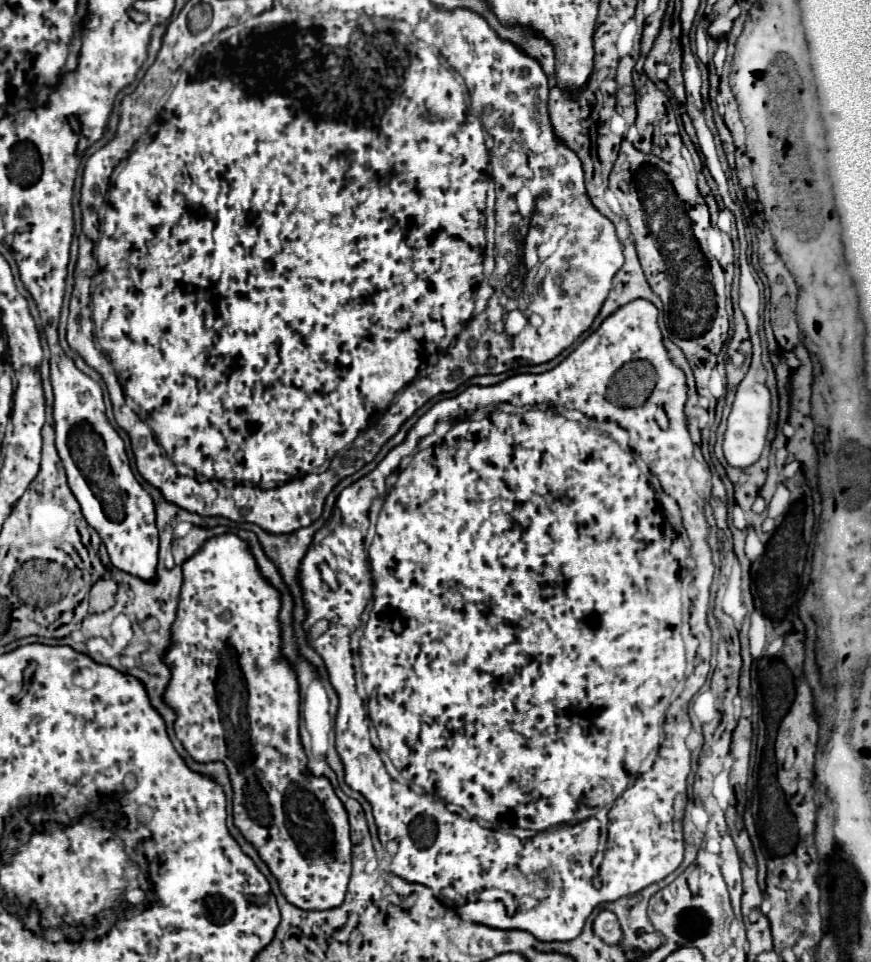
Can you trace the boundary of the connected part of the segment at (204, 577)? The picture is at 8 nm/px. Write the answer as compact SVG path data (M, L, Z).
M223 534L217 538L211 538L205 542L205 546L183 564L183 588L181 588L181 602L177 608L177 620L173 624L173 646L165 654L165 662L171 668L171 682L165 692L167 704L177 712L175 720L175 734L185 746L185 750L197 760L197 762L213 762L221 760L227 764L231 784L233 784L233 822L235 826L243 832L245 840L251 842L259 856L267 862L271 874L277 878L279 888L283 896L297 908L301 910L329 910L337 908L343 904L349 876L351 876L351 840L349 840L349 822L347 822L347 812L341 804L341 800L335 796L333 786L329 784L327 778L315 778L307 772L307 756L303 752L301 740L299 740L299 692L297 692L297 678L295 672L289 668L285 660L279 660L281 652L281 628L279 628L279 592L259 574L257 564L249 552L249 546L237 538L235 534Z

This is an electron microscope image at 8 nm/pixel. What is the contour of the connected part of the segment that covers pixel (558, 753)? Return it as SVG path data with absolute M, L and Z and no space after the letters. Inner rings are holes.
M639 298L639 300L635 300L635 302L629 302L629 304L627 304L627 306L621 306L621 308L619 308L619 310L615 310L615 314L609 314L609 316L607 316L607 318L605 318L605 320L603 320L603 322L601 322L601 326L599 326L599 328L597 328L597 330L595 330L595 332L593 332L593 334L591 334L591 336L589 336L589 338L585 338L585 340L583 340L583 342L581 342L581 344L579 344L579 346L577 346L577 348L575 348L575 350L573 350L573 352L571 352L571 354L569 354L569 356L567 356L567 358L565 358L565 360L563 360L563 362L561 362L561 364L557 364L557 366L555 366L555 368L553 368L553 370L549 370L549 372L543 372L543 374L517 374L517 376L511 376L511 378L507 378L507 380L503 380L503 382L501 382L501 384L493 384L493 386L469 386L469 388L467 388L467 390L463 390L463 392L461 392L461 394L457 394L457 396L453 396L453 398L445 398L445 400L441 400L441 402L439 402L439 404L435 404L435 406L433 406L433 408L431 408L431 410L429 410L429 412L427 412L427 414L423 414L423 416L421 416L421 418L419 418L419 420L417 420L417 424L415 424L415 426L413 426L413 428L411 428L411 430L409 430L409 434L407 434L407 438L405 438L405 440L403 440L403 442L401 442L401 444L399 444L399 446L397 446L397 448L393 448L393 449L392 449L392 450L391 450L391 451L390 451L390 452L389 452L389 453L388 453L388 454L387 454L387 455L386 455L386 457L385 457L385 458L384 458L384 459L383 459L383 460L382 460L382 461L381 461L381 462L380 462L380 463L379 463L379 465L378 465L378 466L377 466L377 467L376 467L376 468L375 468L375 469L374 469L374 470L373 470L373 471L372 471L372 472L370 472L370 473L368 473L368 474L367 474L367 475L365 475L365 476L364 476L364 477L362 477L362 478L361 478L361 479L359 479L359 480L358 480L358 481L356 481L356 482L354 482L354 483L353 483L353 484L351 484L351 485L350 485L350 486L348 486L348 487L346 487L346 488L345 488L345 489L344 489L344 490L342 490L342 492L341 492L341 493L340 493L340 495L339 495L339 496L338 496L338 498L337 498L337 501L336 501L336 504L335 504L335 506L336 506L336 508L337 508L337 509L339 509L339 511L340 511L340 512L341 512L341 514L342 514L342 521L341 521L341 523L340 523L340 524L339 524L339 525L338 525L338 526L337 526L337 527L336 527L336 528L335 528L335 529L334 529L334 530L332 530L332 531L329 531L329 530L328 530L328 529L327 529L327 528L322 528L322 529L320 529L320 530L319 530L319 532L317 532L317 534L315 534L315 540L313 540L313 544L311 544L311 546L309 546L309 550L307 550L307 554L305 554L305 556L303 556L303 562L301 562L301 566L299 566L299 584L301 584L301 586L303 586L303 602L305 602L305 610L307 610L307 616L305 616L305 622L303 622L303 628L305 628L305 630L307 630L307 636L309 636L309 644L311 644L311 648L313 648L313 650L315 650L315 652L317 652L317 654L319 654L319 656L321 656L321 658L323 658L323 660L325 660L325 668L327 668L327 672L329 672L329 682L331 682L331 684L333 684L333 688L335 688L335 692L337 692L337 696L339 696L339 710L337 710L337 726L335 726L335 734L337 734L337 740L335 740L335 748L337 748L337 752L339 752L339 756L341 756L341 762L343 762L343 766L345 766L345 782L347 782L347 784L349 784L349 786L351 786L351 790L357 790L357 792L361 792L361 794L363 794L363 796L365 796L365 800L367 800L367 802L369 802L369 804L371 804L371 808L373 808L373 816L375 816L375 824L377 824L377 828L379 828L379 840L381 840L381 844L383 844L383 852L385 852L385 862L387 862L387 864L389 864L389 870L391 870L391 872L393 872L393 874L395 874L395 876L399 876L399 878L401 878L401 880L405 880L405 882L409 882L409 884L423 884L423 886L427 886L427 888L431 888L431 890L435 890L435 894L439 894L439 896L441 896L441 898L443 898L443 894L441 894L441 890L443 890L443 886L451 886L451 888L453 888L453 890L455 890L455 892L457 892L457 894L459 894L459 896L461 896L461 898L463 898L463 900L461 900L461 902L463 902L463 904L457 904L457 906L455 906L455 912L457 912L457 914L459 914L459 918L461 918L461 920L465 920L465 922L473 922L473 924L483 924L483 926L489 926L489 928L497 928L497 930L525 930L525 932L531 932L531 934L533 934L533 936L535 936L535 938L537 938L537 940L541 940L541 942L569 942L569 940L575 940L575 938L577 938L577 936L579 936L579 934L581 934L581 930L583 930L583 924L585 924L585 920L587 920L587 916L589 916L589 914L591 914L591 912L593 912L593 908L597 908L597 906L599 906L599 904L603 904L603 902L613 902L613 900L619 900L619 898L623 898L623 896L631 896L631 894L637 894L637 892L641 892L641 890L643 890L643 888L647 888L647 886L649 886L649 884L655 884L655 882L659 882L659 880L663 880L663 878L665 878L665 876L669 876L669 874L671 874L671 872L673 872L673 870L677 870L677 868L679 868L679 864L681 864L681 862L683 862L683 848L685 848L685 846L683 846L683 830L681 830L681 822L683 822L683 814L685 814L685 806L687 806L687 776L689 776L689 772L691 772L691 752L689 752L689 748L687 748L687 744L685 744L685 740L687 740L687 736L689 736L689 732L691 732L691 720L689 720L689 714L687 714L687 704L689 704L689 700L691 700L691 698L693 698L693 696L695 696L695 694L697 694L697 692L699 692L699 690L701 690L701 686L703 686L703 684L705 684L705 680L707 680L707 674L709 674L709 668L711 668L711 662L709 662L709 660L711 660L711 628L709 628L709 624L707 624L707 612L709 612L709 586L711 586L711 580L713 580L713 572L715 572L715 566L713 566L713 560L711 560L711 552L709 552L709 546L707 546L707 522L705 522L705 514L703 514L703 504L705 504L705 498L703 498L703 496L699 496L699 494L697 494L697 492L695 492L695 488L693 488L693 482L691 482L691 480L689 480L689 476L687 476L687 468L689 468L689 462L691 462L691 458L693 458L693 442L691 442L691 436L689 436L689 430L687 430L687 414L685 414L685 402L687 402L687 382L685 382L685 372L683 372L683 370L681 370L681 368L677 368L677 366L675 366L675 364L673 364L673 362L671 362L671 358L669 358L669 352L667 352L667 348L665 348L665 344L663 344L663 336L661 336L661 330L659 330L659 324L657 324L657 314L659 314L659 310L657 310L657 308L655 308L655 306L653 306L653 302L647 302L647 300L643 300L643 298ZM657 386L659 386L659 394L653 394L653 390L655 390L655 388L657 388ZM553 402L561 402L561 404L563 404L563 406L565 406L565 408L571 408L571 410L581 410L581 411L579 411L579 417L573 417L573 419L572 419L572 420L568 420L568 419L567 419L567 418L563 418L563 416L561 416L561 414L559 414L559 412L555 412L555 410L553 410L553 408L543 408L543 406L549 406L549 404L553 404ZM477 408L489 408L489 410L491 410L491 408L493 408L493 410L491 410L491 412L489 412L489 414L485 414L485 418L483 418L483 420L469 420L469 418L467 418L467 416L469 416L469 414L471 414L471 412L473 412L473 410L477 410ZM437 422L453 422L453 426L451 426L451 428L449 428L449 432L447 432L447 434L445 434L445 438L443 438L443 440L441 440L441 446L439 446L439 444L433 444L433 446L427 446L427 448L423 448L423 450L419 450L419 452L417 452L417 454L414 454L414 453L415 453L415 448L417 448L417 444L419 444L419 442L421 442L421 438L425 438L425 436L427 436L427 434L431 434L431 432L433 432L433 430L435 430L435 424L437 424ZM410 455L413 455L413 458L411 458L411 462L409 462L409 466L407 466L407 468L405 468L405 470L401 470L401 472L399 472L399 476L397 476L397 482L395 482L395 484L393 484L393 488L391 488L391 492L389 492L389 494L387 494L387 498L385 498L385 504L384 504L384 498L383 498L383 497L382 497L382 496L378 496L378 495L379 495L379 491L380 491L380 490L379 490L379 489L378 489L378 488L377 488L377 485L375 485L375 483L386 483L386 479L387 479L387 477L388 477L388 475L390 475L390 474L395 474L395 473L396 473L396 472L397 472L397 471L398 471L398 469L399 469L399 464L400 464L400 462L401 462L401 458L403 458L403 456L404 456L404 457L406 457L406 456L410 456ZM652 473L653 473L653 474L655 474L655 476L657 476L657 478L659 478L659 480L661 480L661 484L665 484L665 486L669 486L669 496L671 496L671 498L675 498L675 500L677 500L677 504L679 504L679 508L681 508L681 516L683 516L683 526L685 526L685 524L687 524L687 528L689 528L689 532L691 532L691 536L689 536L689 540L691 540L691 544L685 544L685 542L683 542L683 540L681 540L681 536L679 536L679 534L677 534L677 532L675 532L675 530L673 530L673 528L671 528L671 526L669 526L669 524L667 524L667 522L665 522L665 520L663 520L663 508L661 508L661 502L659 502L659 500L657 500L657 496L655 496L655 490L653 490L653 488L651 488L651 486L650 486L650 482L649 482L649 478L650 478L650 476L651 476L651 474L652 474ZM364 538L365 538L365 543L366 543L366 545L367 545L367 546L369 546L369 545L370 545L370 544L371 544L371 546L369 546L369 548L367 548L367 554L369 554L369 560L371 560L371 570L369 570L369 562L367 562L367 554L365 554L365 547L364 547ZM323 562L325 562L325 564L329 564L329 566L331 566L331 568L335 568L335 576L337 576L337 584L339 584L339 586L337 586L337 590L331 590L331 586L329 586L329 584L327 584L327 582L325 582L325 580L323 580L323 578L321 578L321 570L319 570L319 564L323 564ZM371 586L373 586L373 608L371 608L371 614L369 614L369 622L367 622L367 624L365 624L365 632L363 632L363 636L361 636L361 640L359 640L359 658L361 658L361 668L363 668L363 674L365 674L365 690L367 690L367 696L369 696L369 702L367 702L367 706L369 706L369 718L371 718L371 722L373 722L373 726L375 726L375 728L377 728L377 734L379 734L379 742L381 742L381 750L383 750L383 752L385 752L385 754L387 754L387 756L389 756L389 758L391 758L391 762L393 762L393 766L395 766L395 768L397 768L397 770L399 770L399 772L401 772L401 776L403 776L403 778L405 778L405 780L406 780L406 781L405 781L405 780L404 780L404 779L403 779L403 780L401 780L401 778L389 778L389 774L387 774L387 770L385 770L385 766L383 766L383 762L381 762L381 758L379 758L379 752L377 752L377 750L375 750L375 748L373 748L373 746L371 746L371 740L369 740L369 718L367 718L367 712L365 712L365 706L363 706L363 702L361 702L361 698L359 698L359 696L357 696L357 690L355 690L355 676L353 676L353 656L351 656L351 646L349 646L349 634L351 634L351 632L353 632L353 630L355 630L355 628L357 628L357 626L359 626L359 624L361 624L361 612L363 612L363 608L365 608L365 604L367 604L367 602L369 602L369 600L371 600ZM313 632L315 632L315 634L317 634L317 636L315 636L315 638L311 638L311 634L313 634ZM409 780L411 780L411 782L413 782L413 784L417 784L417 786L421 786L421 788L423 788L423 790L425 790L425 794L415 794L415 792L413 792L413 790L411 790L411 788L409 788ZM611 802L615 802L615 806L613 806L613 808L611 808L611 810L609 810L609 838L607 838L607 848L605 848L605 860L603 860L603 864L601 864L601 866L599 866L599 868L593 868L593 856L595 856L595 852L597 852L597 848L595 848L595 846L597 846L597 842L595 842L595 844L593 844L593 842L589 842L589 840L575 840L575 842L573 842L573 838L575 838L575 834L571 834L571 830L565 830L565 834L561 834L561 830L557 830L557 828L553 828L553 826L561 826L561 824L571 824L571 822L581 822L581 810L593 810L593 808L603 808L603 806L609 806L609 804L611 804ZM447 804L457 804L457 806L461 806L461 808L465 808L465 810L467 810L467 812L469 812L469 814L475 814L475 818L483 818L483 820L487 820L487 822L493 822L493 824L495 824L495 822L499 822L499 820L511 820L511 824L513 824L513 826L517 826L517 828L524 828L524 829L531 829L531 830L535 830L535 831L536 831L536 832L539 832L539 831L543 831L543 830L545 830L545 832L543 832L543 834L541 834L541 832L539 832L539 834L537 834L537 836L533 836L533 838L529 838L529 840L519 840L519 838L517 838L517 836L513 836L513 834L501 834L501 832L497 832L497 830L487 830L487 828L481 828L481 826L479 826L479 824L477 824L477 822L475 822L475 820L463 820L463 818L461 818L461 816L457 816L457 814L453 814L453 812L449 812L449 810L447 810ZM491 888L493 888L493 890L497 890L497 894L499 894L499 898L493 898L493 900L491 900L491 898L489 898L489 890L491 890Z

